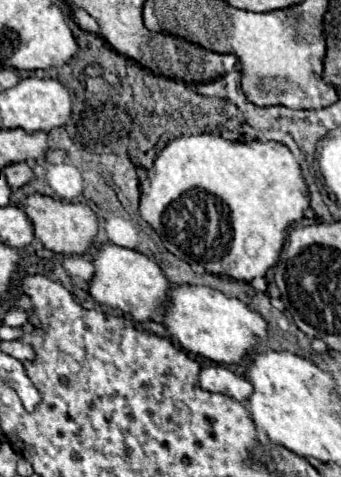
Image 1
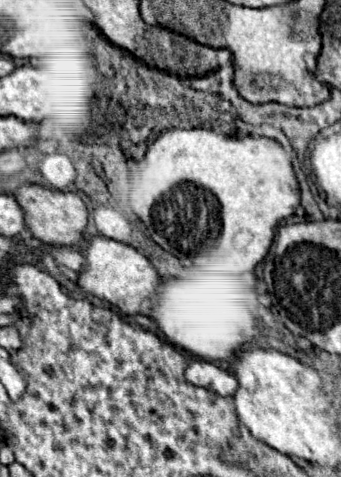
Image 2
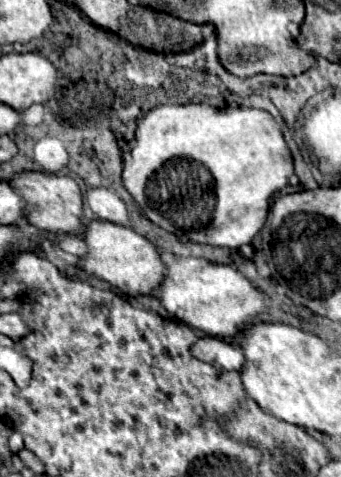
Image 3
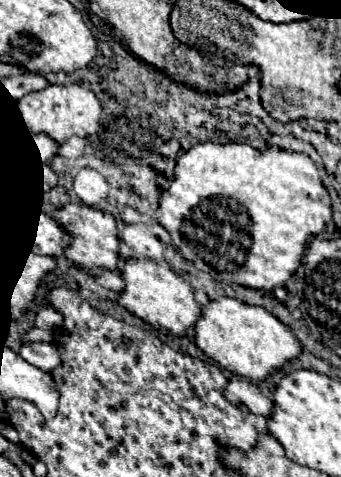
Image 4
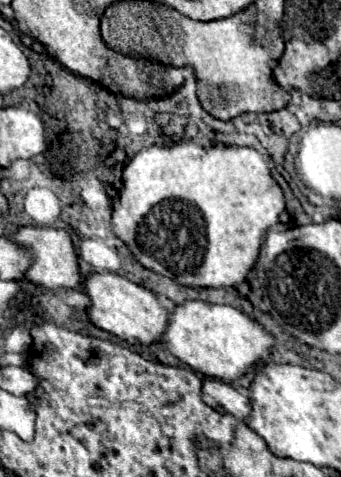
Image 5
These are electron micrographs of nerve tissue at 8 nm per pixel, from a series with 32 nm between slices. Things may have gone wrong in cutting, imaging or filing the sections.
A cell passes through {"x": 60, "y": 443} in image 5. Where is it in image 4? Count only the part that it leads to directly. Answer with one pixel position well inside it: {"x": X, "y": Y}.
{"x": 135, "y": 444}

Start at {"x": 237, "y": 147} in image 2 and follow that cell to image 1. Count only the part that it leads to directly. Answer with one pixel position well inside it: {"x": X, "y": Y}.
{"x": 226, "y": 206}

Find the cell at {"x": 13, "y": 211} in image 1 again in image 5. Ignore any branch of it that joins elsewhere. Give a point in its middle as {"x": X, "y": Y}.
{"x": 2, "y": 257}

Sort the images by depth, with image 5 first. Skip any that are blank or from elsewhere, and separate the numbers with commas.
5, 4, 3, 2, 1

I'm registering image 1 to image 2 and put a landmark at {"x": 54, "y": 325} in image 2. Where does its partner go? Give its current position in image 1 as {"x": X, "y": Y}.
{"x": 68, "y": 335}

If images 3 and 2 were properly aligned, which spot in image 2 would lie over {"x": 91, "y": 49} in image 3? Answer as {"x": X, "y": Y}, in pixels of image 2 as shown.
{"x": 106, "y": 67}

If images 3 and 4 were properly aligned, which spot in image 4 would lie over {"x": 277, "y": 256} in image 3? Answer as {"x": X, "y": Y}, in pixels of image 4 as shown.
{"x": 309, "y": 301}

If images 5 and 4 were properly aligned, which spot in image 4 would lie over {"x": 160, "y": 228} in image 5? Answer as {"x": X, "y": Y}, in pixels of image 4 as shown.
{"x": 206, "y": 223}

